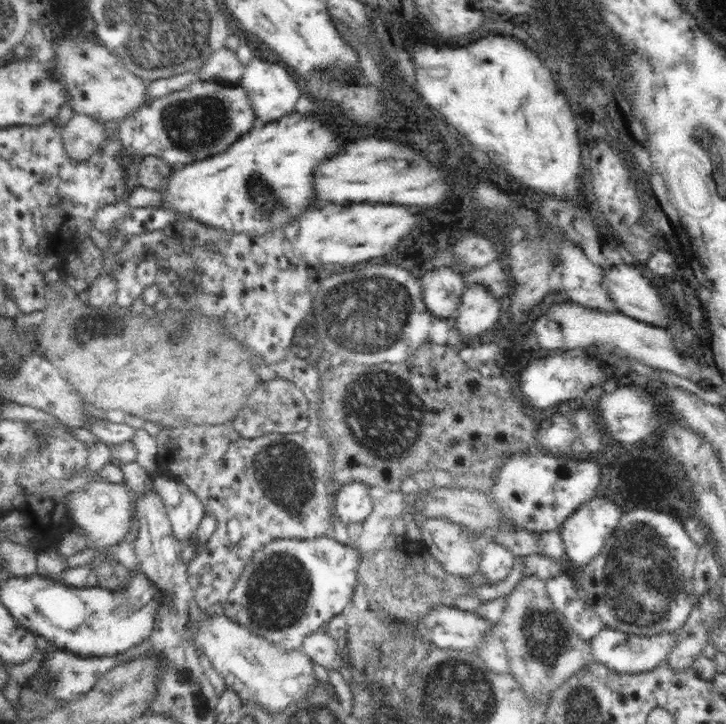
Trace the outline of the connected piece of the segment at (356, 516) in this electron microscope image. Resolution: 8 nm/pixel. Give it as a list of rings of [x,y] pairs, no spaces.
[[[352,481],[338,486],[336,493],[336,513],[343,522],[364,521],[374,506],[377,489],[366,482]]]

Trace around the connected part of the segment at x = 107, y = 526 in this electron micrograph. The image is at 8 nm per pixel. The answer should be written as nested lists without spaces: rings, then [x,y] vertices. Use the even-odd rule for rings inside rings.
[[[99,476],[89,477],[86,488],[74,490],[66,496],[66,506],[73,524],[84,528],[93,550],[114,546],[132,537],[135,527],[134,494],[123,483],[110,483]]]

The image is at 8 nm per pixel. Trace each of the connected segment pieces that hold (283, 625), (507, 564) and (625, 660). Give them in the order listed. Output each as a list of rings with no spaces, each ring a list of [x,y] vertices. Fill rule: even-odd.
[[[331,533],[315,540],[278,538],[258,549],[244,567],[224,605],[223,614],[232,622],[252,631],[252,634],[275,644],[280,650],[301,648],[304,636],[316,632],[322,624],[340,614],[352,598],[356,586],[357,568],[362,558],[351,545],[341,545]]]
[[[494,542],[487,544],[481,554],[479,572],[483,574],[486,584],[502,582],[510,574],[515,556],[505,546]]]
[[[610,627],[599,630],[588,641],[593,661],[601,662],[604,666],[620,673],[649,671],[656,668],[660,663],[665,662],[667,650],[673,646],[674,642],[676,642],[674,630],[660,632],[651,639],[645,640],[639,635],[627,635],[618,629]]]

